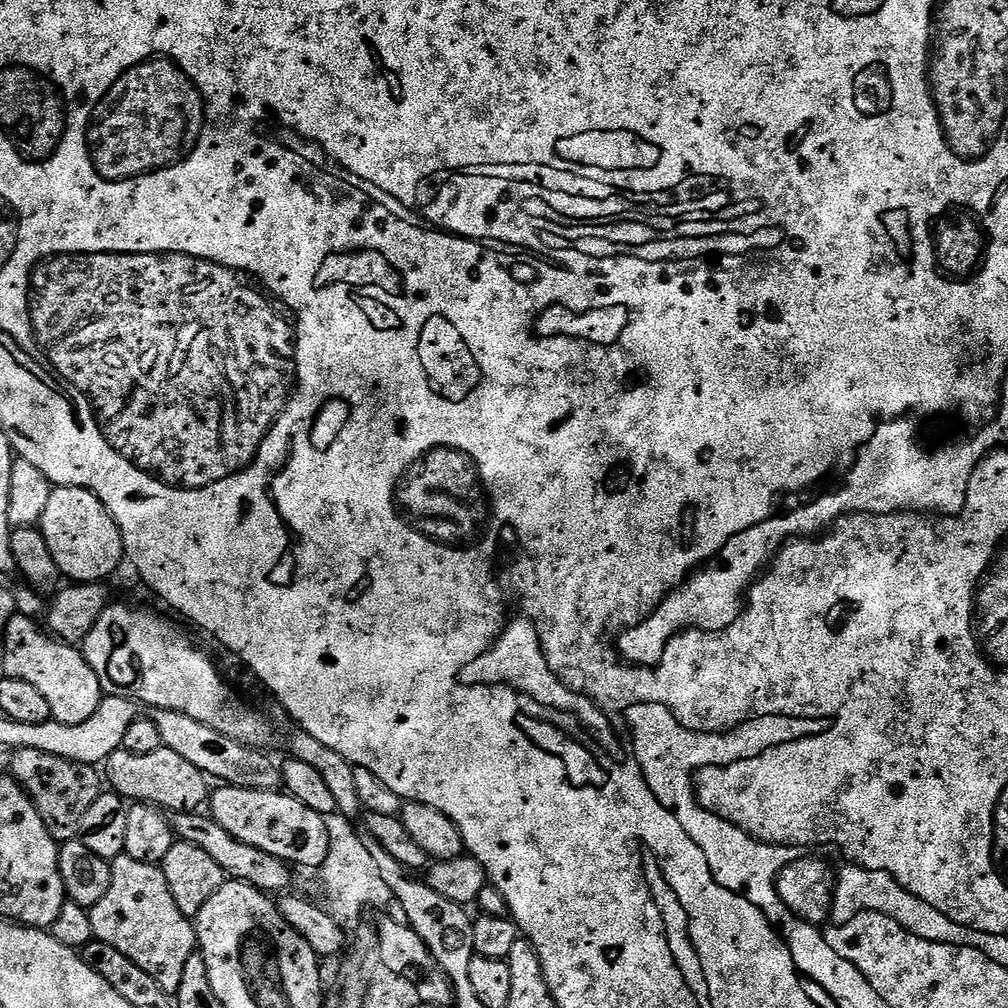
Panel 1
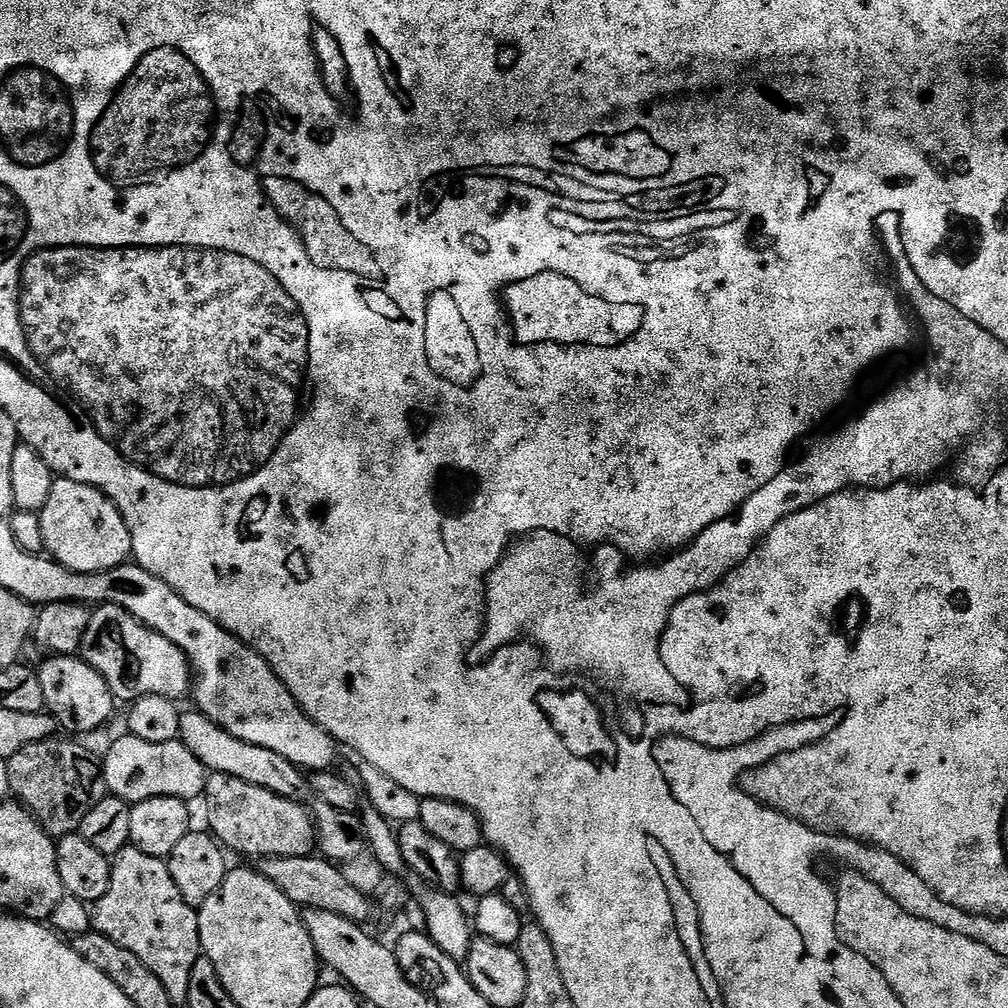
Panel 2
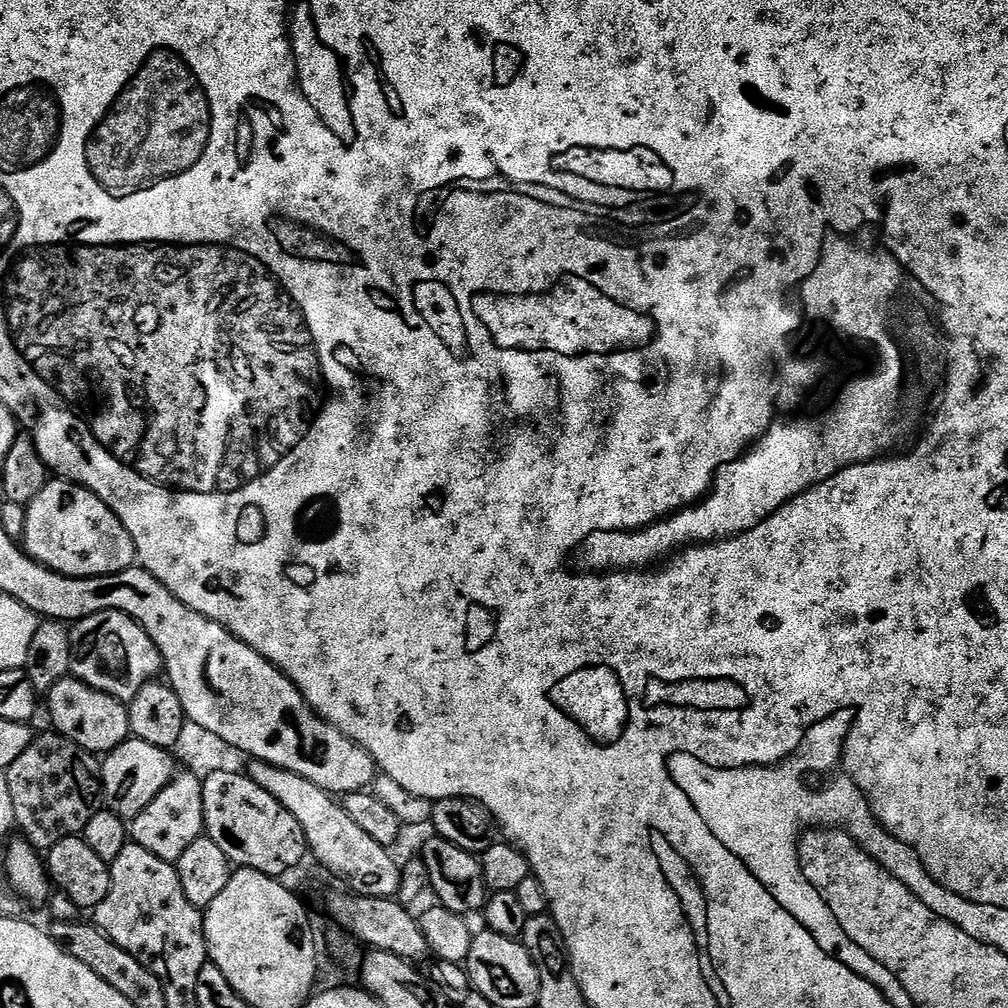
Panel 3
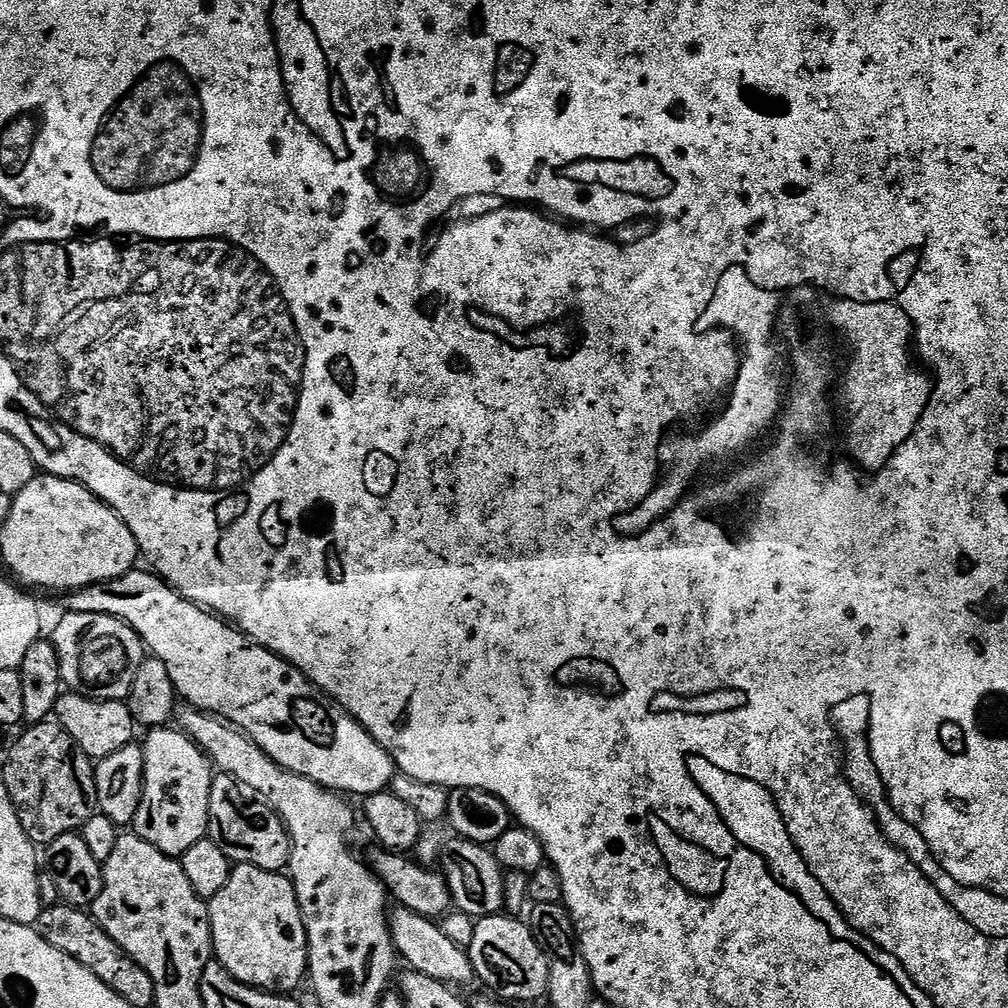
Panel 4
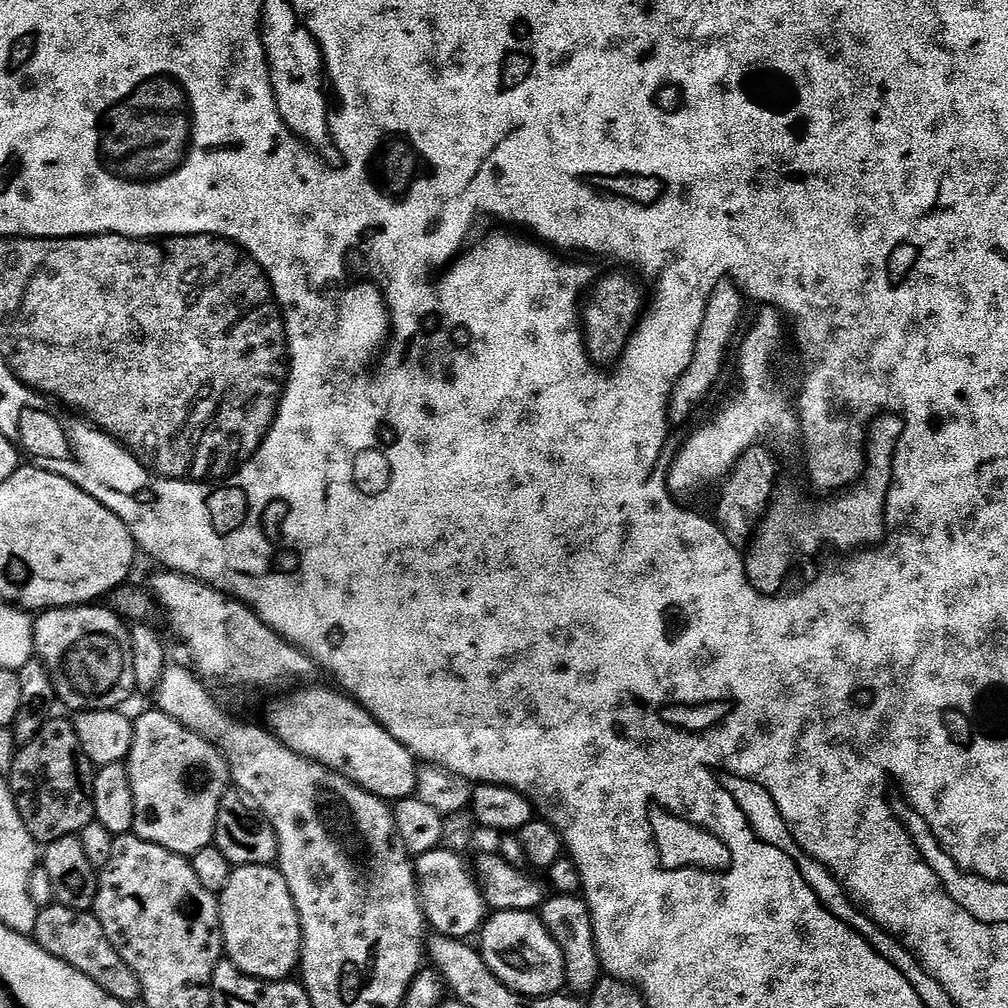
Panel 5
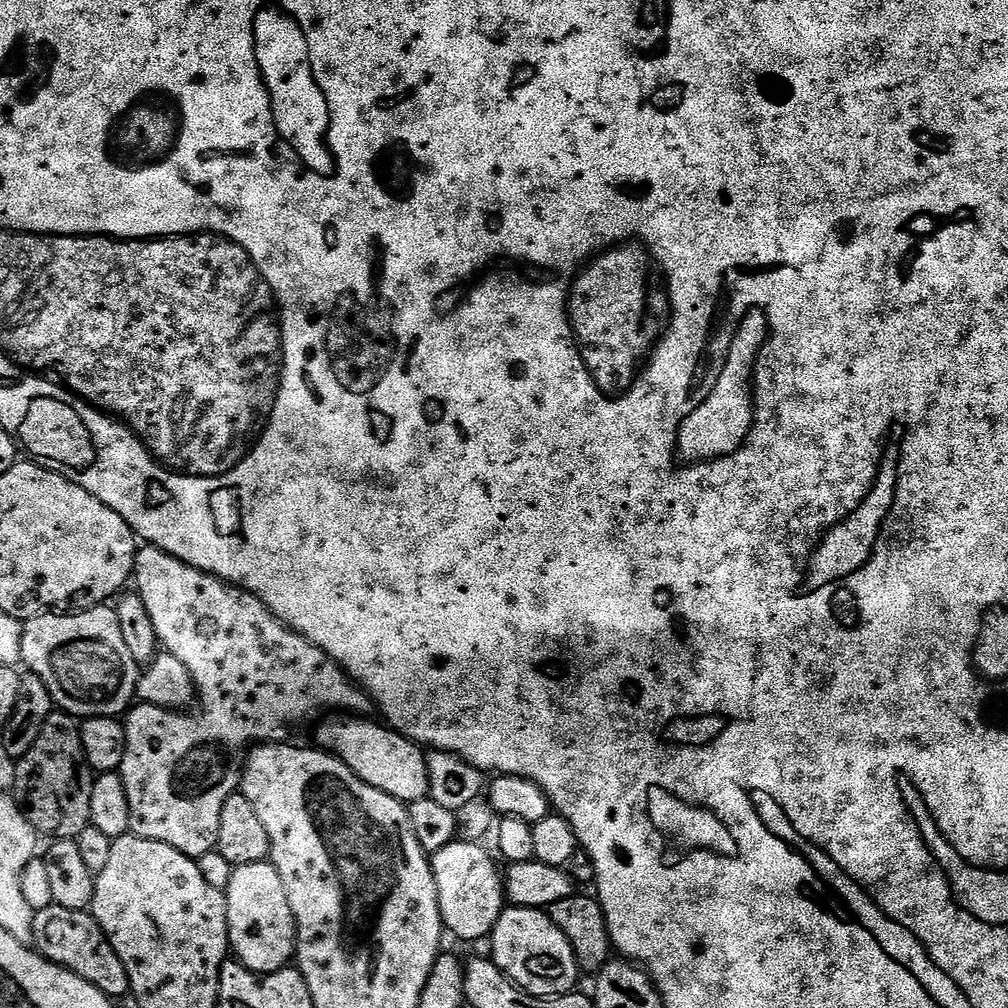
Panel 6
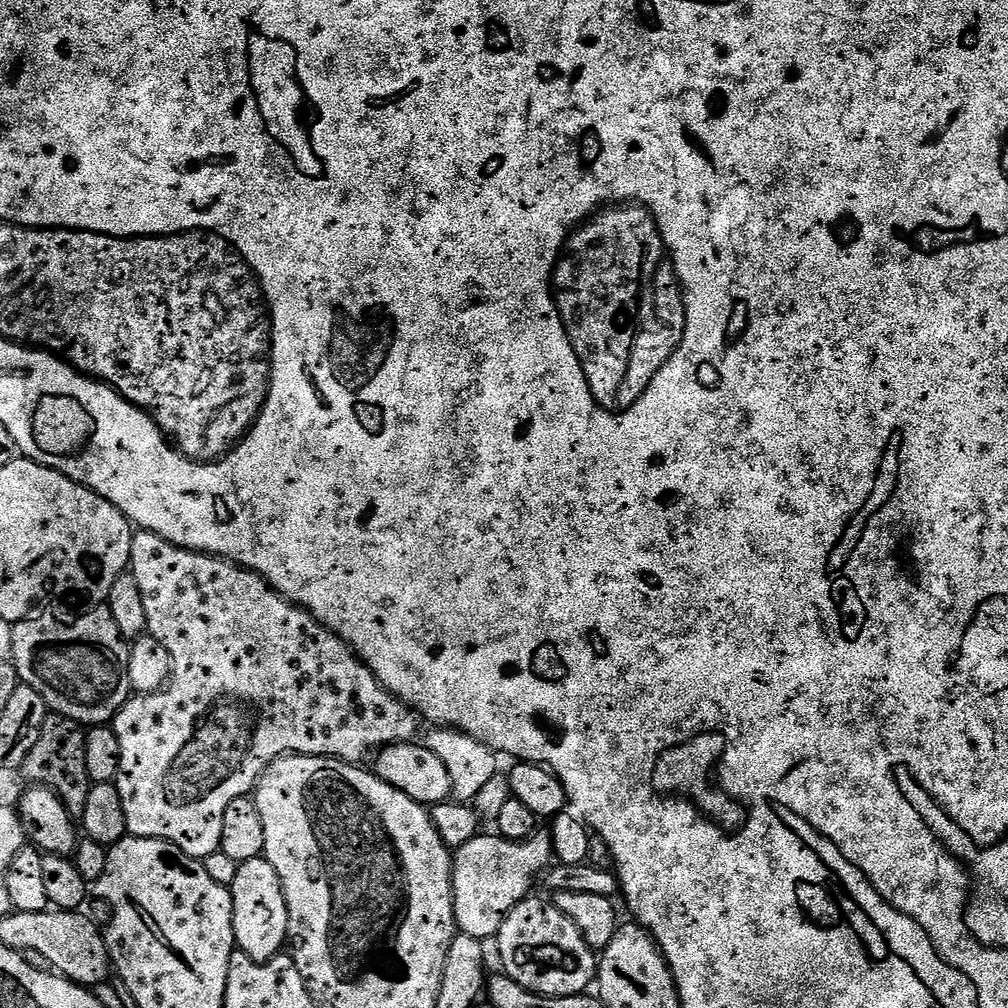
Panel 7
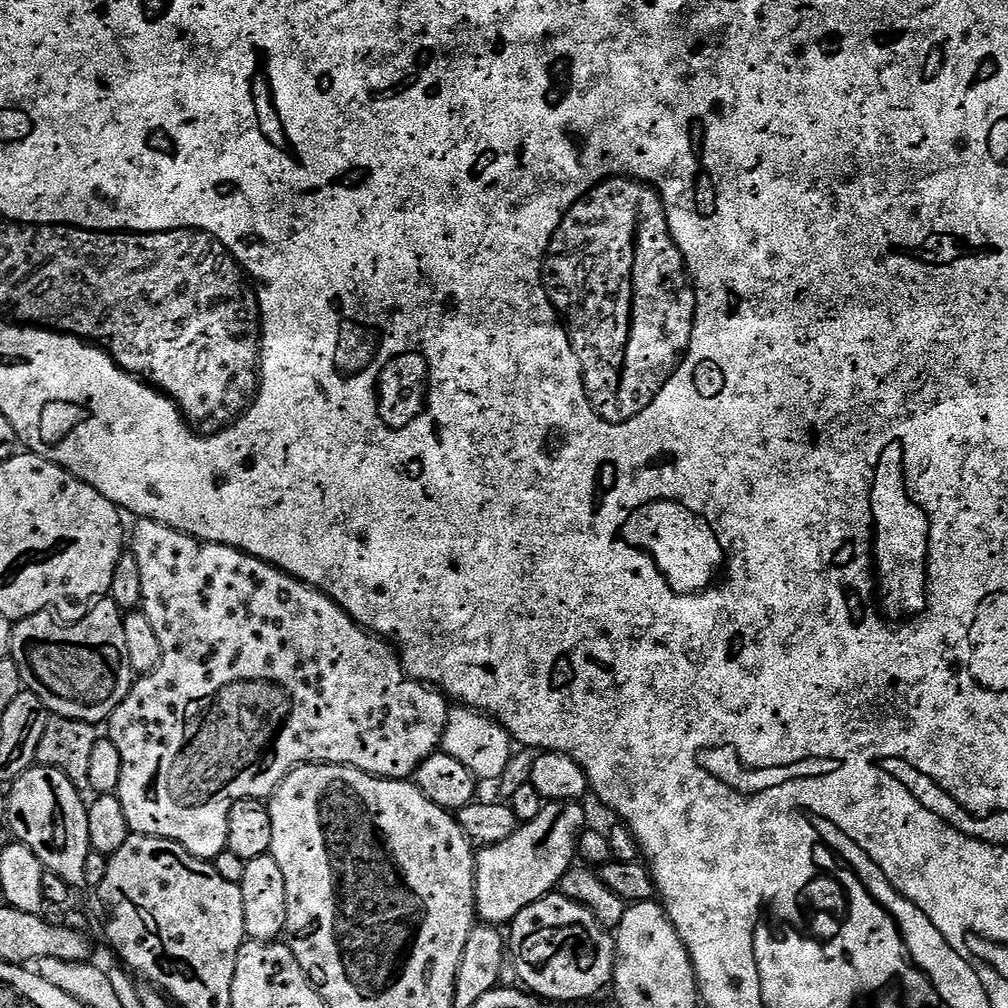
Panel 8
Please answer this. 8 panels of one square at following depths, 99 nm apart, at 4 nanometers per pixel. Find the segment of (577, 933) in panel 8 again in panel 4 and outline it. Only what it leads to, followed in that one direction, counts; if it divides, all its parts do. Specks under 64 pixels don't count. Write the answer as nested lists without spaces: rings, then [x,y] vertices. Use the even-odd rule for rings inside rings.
[[[507,914],[479,917],[466,951],[476,971],[476,980],[484,983],[493,992],[489,992],[493,997],[528,1004],[531,1000],[543,1001],[547,997],[550,970],[548,955],[538,946],[531,927],[522,921]]]

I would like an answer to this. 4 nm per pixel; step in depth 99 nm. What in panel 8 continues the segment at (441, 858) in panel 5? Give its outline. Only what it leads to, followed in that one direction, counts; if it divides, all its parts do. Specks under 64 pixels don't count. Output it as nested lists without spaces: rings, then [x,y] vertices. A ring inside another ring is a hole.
[[[548,802],[543,805],[541,813],[538,814],[533,821],[526,821],[521,823],[516,829],[516,833],[510,838],[506,838],[506,842],[498,842],[489,848],[481,848],[476,852],[476,915],[483,923],[491,924],[493,926],[508,926],[511,925],[512,919],[522,910],[526,910],[526,906],[530,906],[534,902],[538,902],[549,894],[557,891],[562,874],[566,874],[568,869],[573,867],[574,861],[578,856],[578,841],[581,832],[585,831],[586,824],[584,824],[584,807],[580,802]]]

